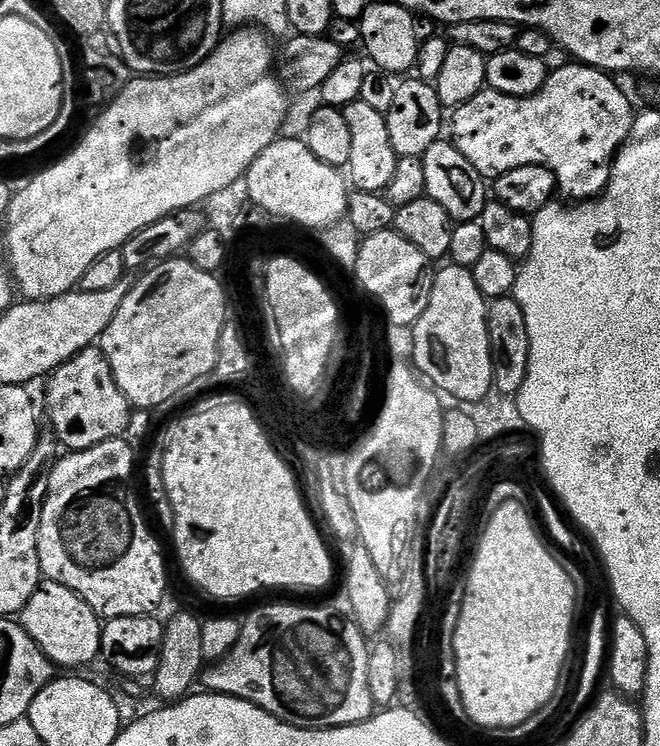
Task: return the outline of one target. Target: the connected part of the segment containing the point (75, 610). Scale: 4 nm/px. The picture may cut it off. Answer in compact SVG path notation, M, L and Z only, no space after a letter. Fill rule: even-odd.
M41 583L40 589L26 602L20 611L18 623L24 627L26 634L50 658L57 669L84 668L100 656L101 617L74 590L61 584Z

